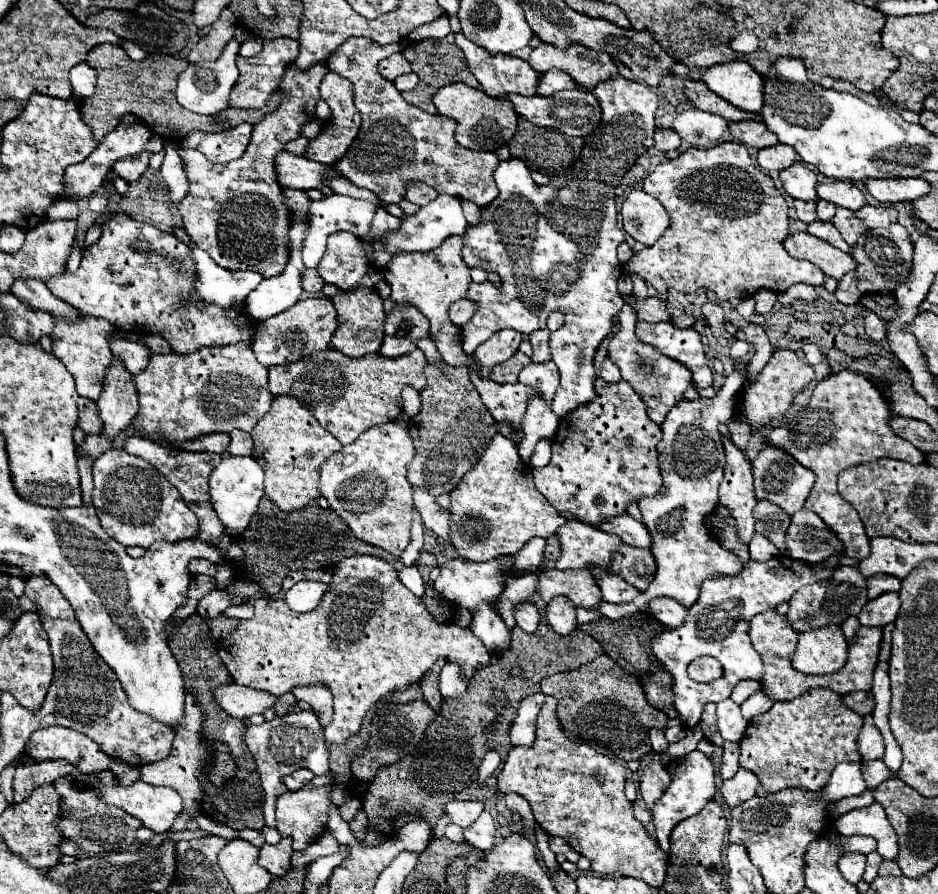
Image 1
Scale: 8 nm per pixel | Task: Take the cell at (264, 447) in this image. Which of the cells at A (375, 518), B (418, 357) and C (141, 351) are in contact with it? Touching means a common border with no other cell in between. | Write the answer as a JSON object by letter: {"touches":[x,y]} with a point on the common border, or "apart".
{"A":{"touches":[319,469]},"B":{"touches":[313,416]},"C":"apart"}

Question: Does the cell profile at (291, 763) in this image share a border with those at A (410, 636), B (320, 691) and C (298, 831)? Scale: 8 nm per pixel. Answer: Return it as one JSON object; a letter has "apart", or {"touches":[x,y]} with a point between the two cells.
{"A":{"touches":[324,737]},"B":{"touches":[318,718]},"C":{"touches":[274,807]}}

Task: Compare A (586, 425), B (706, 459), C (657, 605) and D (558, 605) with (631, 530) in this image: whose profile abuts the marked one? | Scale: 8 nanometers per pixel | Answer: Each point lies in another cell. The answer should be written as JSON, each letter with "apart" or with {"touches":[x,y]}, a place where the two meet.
{"A":{"touches":[610,518]},"B":{"touches":[648,533]},"C":"apart","D":"apart"}

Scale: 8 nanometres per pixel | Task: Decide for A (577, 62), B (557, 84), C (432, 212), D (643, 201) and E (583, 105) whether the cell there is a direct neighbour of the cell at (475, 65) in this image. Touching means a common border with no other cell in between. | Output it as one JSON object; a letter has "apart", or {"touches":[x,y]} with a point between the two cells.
{"A":{"touches":[533,68]},"B":{"touches":[536,83]},"C":"apart","D":"apart","E":{"touches":[519,94]}}

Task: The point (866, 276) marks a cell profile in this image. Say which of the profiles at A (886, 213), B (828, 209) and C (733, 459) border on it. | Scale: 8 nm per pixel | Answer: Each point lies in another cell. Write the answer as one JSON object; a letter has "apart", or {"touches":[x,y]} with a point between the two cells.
{"A":{"touches":[882,227]},"B":"apart","C":"apart"}

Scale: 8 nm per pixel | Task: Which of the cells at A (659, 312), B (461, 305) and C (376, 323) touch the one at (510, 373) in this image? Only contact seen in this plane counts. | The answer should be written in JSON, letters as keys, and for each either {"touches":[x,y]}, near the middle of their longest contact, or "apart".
{"A":"apart","B":"apart","C":"apart"}

